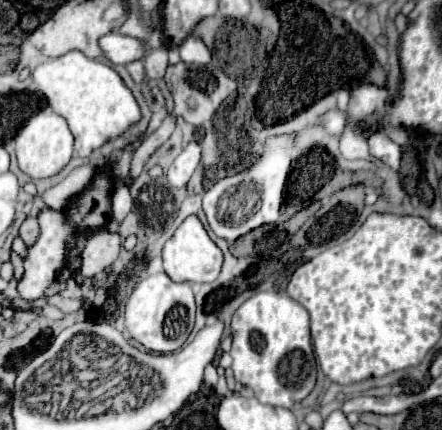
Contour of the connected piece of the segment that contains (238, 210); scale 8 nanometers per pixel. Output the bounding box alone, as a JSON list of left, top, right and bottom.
[202,135,296,243]

